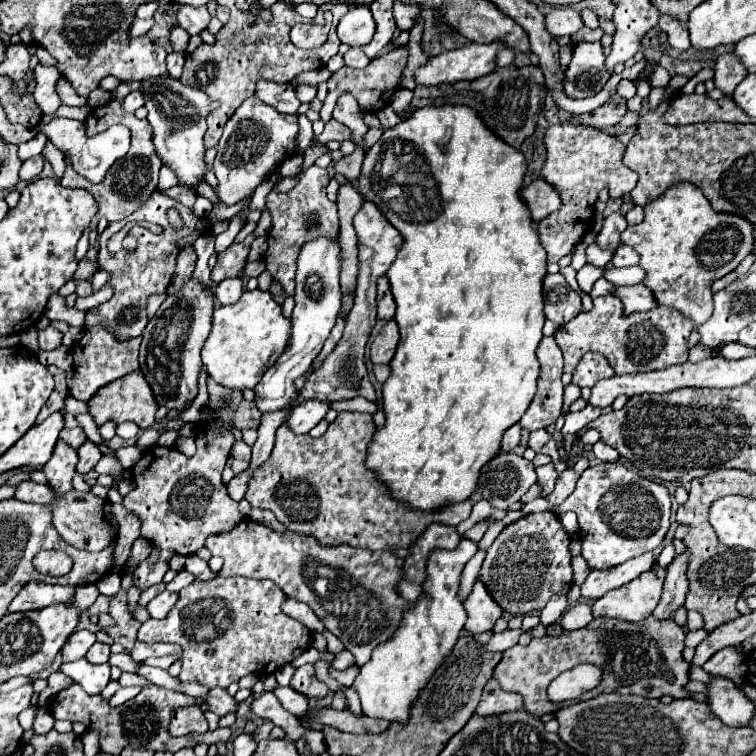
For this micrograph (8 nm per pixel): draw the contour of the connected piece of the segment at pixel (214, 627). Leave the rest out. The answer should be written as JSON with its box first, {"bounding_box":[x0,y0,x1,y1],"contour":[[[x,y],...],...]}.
{"bounding_box":[138,577,312,689],"contour":[[[214,577],[210,581],[194,581],[190,587],[178,593],[176,605],[164,619],[148,619],[142,623],[138,631],[138,639],[144,643],[176,643],[182,647],[182,673],[180,681],[196,681],[208,687],[226,689],[230,683],[242,679],[248,673],[256,673],[258,677],[272,675],[280,669],[280,665],[290,663],[294,657],[310,649],[312,635],[310,631],[282,613],[280,605],[286,599],[284,591],[278,589],[268,579],[248,579],[248,577]]]}

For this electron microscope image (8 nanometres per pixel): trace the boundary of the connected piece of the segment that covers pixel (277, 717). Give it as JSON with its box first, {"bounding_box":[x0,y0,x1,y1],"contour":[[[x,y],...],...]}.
{"bounding_box":[250,693,306,741],"contour":[[[262,693],[258,699],[254,699],[250,703],[250,709],[256,717],[262,717],[262,719],[268,719],[272,721],[274,725],[282,727],[286,731],[286,735],[292,739],[292,741],[298,741],[300,737],[304,737],[306,729],[302,727],[300,719],[296,719],[292,713],[288,713],[280,701],[276,699],[274,693]]]}

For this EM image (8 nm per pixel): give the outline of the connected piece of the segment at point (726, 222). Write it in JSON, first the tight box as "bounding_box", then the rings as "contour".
{"bounding_box":[620,187,754,325],"contour":[[[672,187],[662,199],[644,207],[644,221],[628,225],[620,243],[638,251],[638,265],[646,271],[642,281],[660,305],[674,307],[690,317],[696,325],[706,323],[712,315],[710,285],[734,271],[750,253],[754,237],[752,223],[738,215],[718,215],[710,211],[708,199],[696,187]]]}

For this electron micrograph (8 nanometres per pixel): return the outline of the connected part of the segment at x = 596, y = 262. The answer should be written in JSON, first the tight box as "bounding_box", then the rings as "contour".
{"bounding_box":[586,243,616,267],"contour":[[[592,243],[586,249],[586,259],[594,267],[606,267],[606,263],[612,261],[612,253],[616,253],[616,249],[602,249],[596,243]]]}

